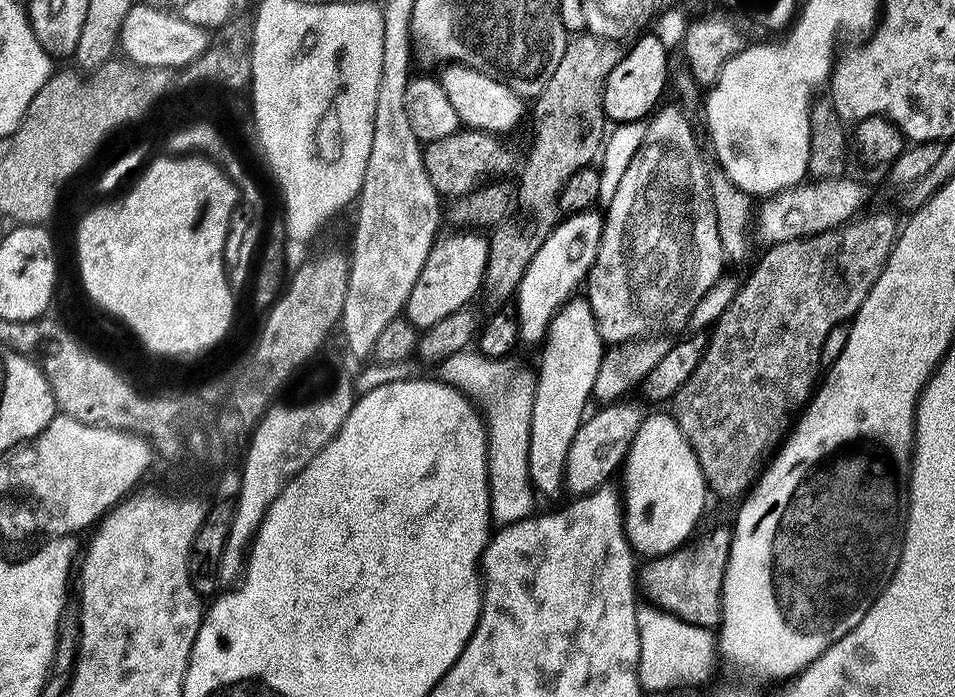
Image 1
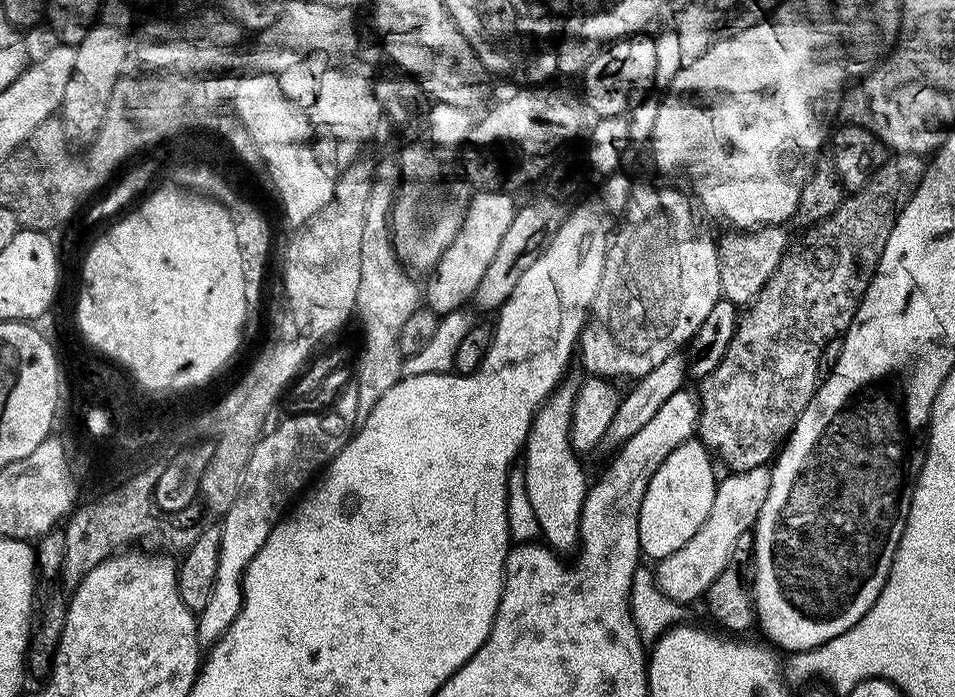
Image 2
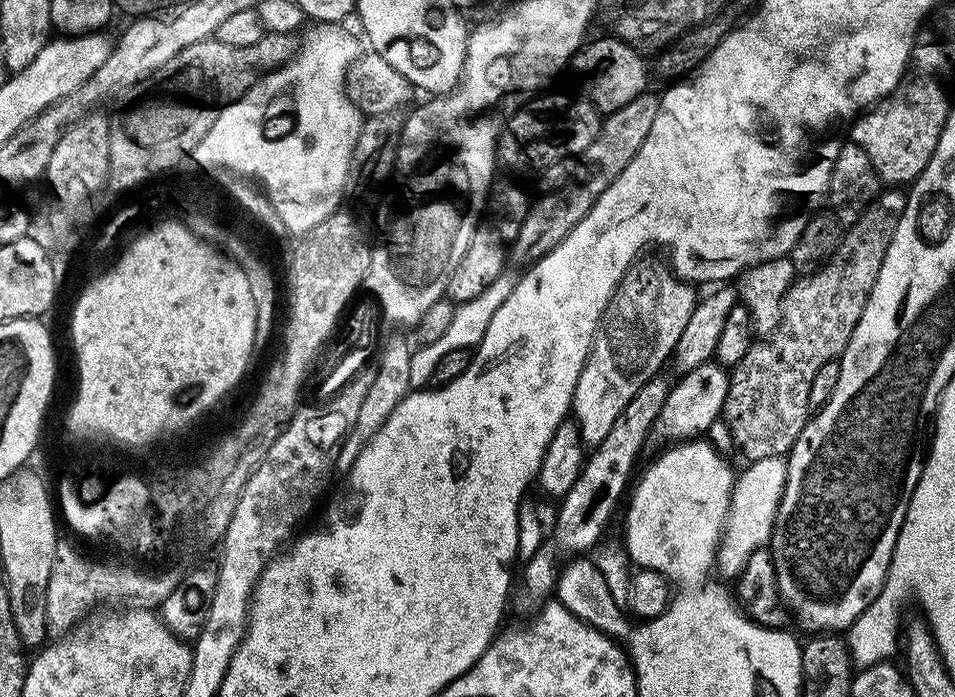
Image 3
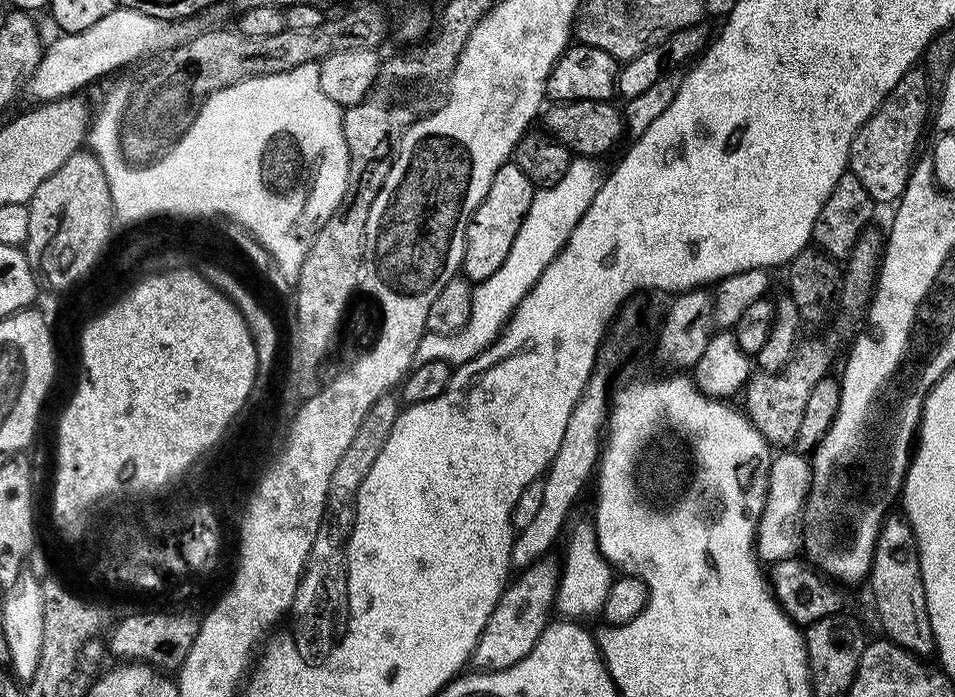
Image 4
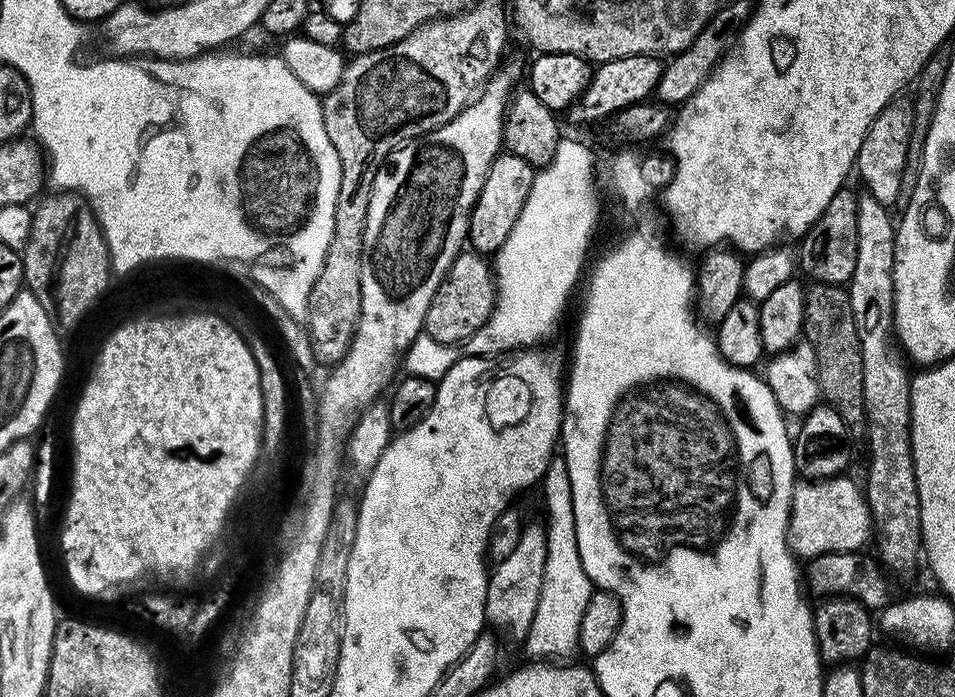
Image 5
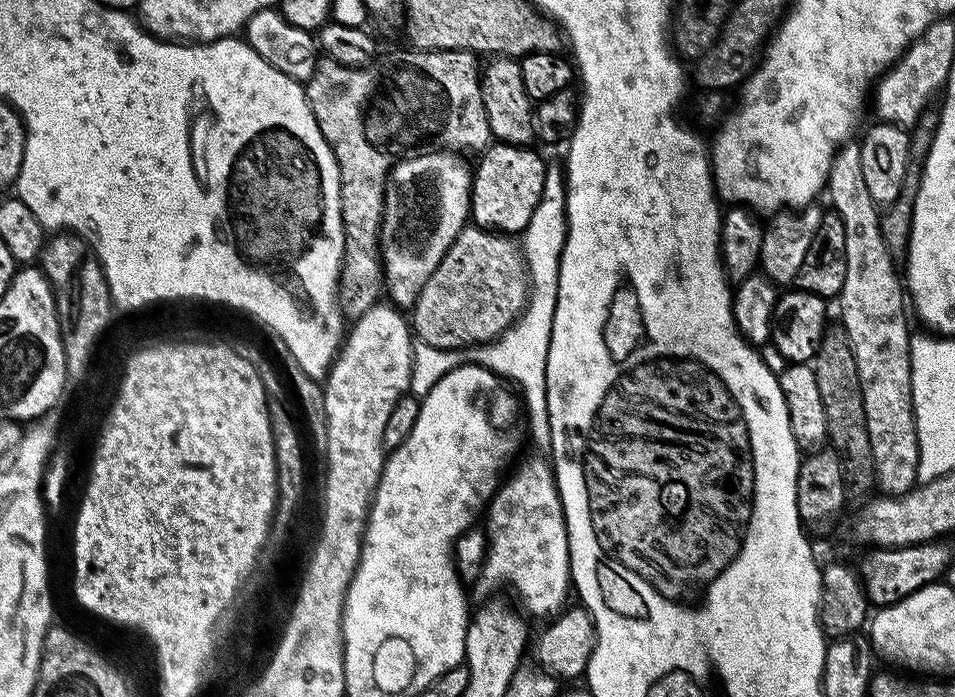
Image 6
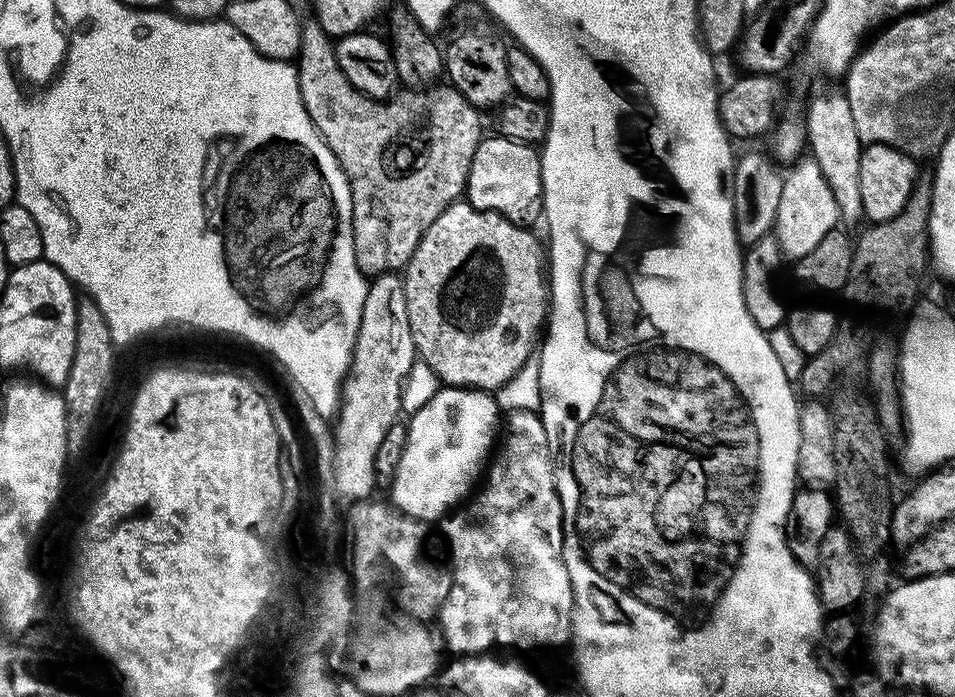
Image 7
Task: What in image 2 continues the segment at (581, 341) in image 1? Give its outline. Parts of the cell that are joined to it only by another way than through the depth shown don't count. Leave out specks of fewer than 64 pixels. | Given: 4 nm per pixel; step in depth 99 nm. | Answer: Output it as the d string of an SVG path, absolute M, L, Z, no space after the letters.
M557 387L541 404L539 412L533 415L528 442L522 452L526 494L530 494L530 506L534 508L540 536L560 554L573 551L580 539L580 511L586 491L584 472L580 469L581 457L574 451L571 442L572 411L578 392L575 387L564 387Z

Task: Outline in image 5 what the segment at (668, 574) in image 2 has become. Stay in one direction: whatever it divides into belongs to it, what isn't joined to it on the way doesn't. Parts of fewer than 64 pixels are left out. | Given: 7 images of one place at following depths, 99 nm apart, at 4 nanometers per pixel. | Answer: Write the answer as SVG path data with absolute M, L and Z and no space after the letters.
M848 474L834 476L830 480L813 480L811 482L800 482L793 487L792 490L792 505L788 509L788 548L792 551L793 556L797 558L811 558L813 556L821 556L822 554L830 554L831 552L859 552L865 546L864 543L869 543L870 537L873 535L874 525L872 523L872 513L868 511L868 502L865 493L848 477Z

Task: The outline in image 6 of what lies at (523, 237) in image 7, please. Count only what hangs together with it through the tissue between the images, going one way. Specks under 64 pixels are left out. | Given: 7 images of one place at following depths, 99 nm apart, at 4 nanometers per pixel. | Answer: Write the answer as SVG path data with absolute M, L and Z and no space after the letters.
M465 226L454 238L434 274L427 276L422 290L414 297L410 324L415 335L432 347L463 349L468 345L483 344L495 340L521 316L528 302L529 287L525 255L521 245L511 235L493 232L487 228Z

